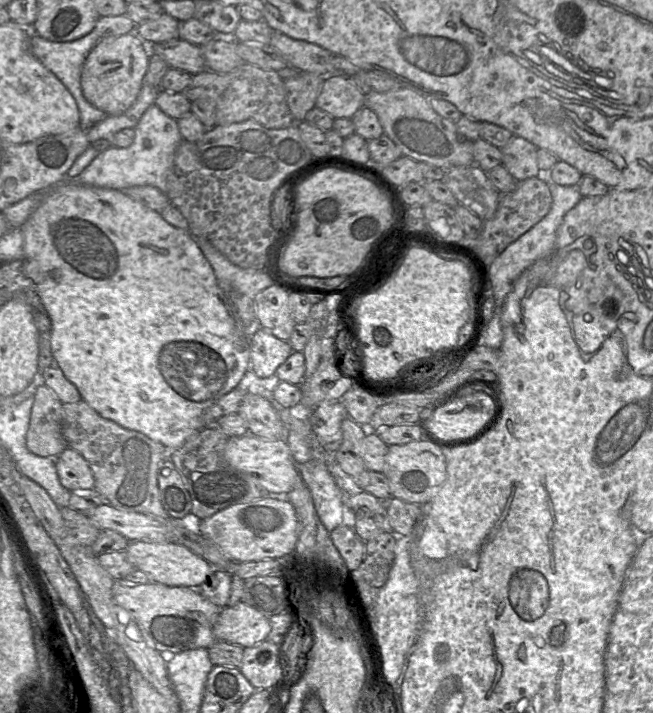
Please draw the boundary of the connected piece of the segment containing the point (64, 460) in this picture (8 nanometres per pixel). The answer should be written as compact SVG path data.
M67 447L58 457L57 474L62 486L70 492L94 489L91 468L82 455Z

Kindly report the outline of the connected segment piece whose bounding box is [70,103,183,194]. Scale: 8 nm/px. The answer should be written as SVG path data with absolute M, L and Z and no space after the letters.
M155 103L140 118L134 128L134 142L127 148L110 146L88 165L72 182L116 190L150 185L167 193L167 176L173 167L174 154L183 141L178 121L165 114Z

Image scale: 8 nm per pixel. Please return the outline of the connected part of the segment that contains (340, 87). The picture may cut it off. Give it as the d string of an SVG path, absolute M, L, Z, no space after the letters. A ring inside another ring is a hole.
M326 75L321 86L316 107L333 119L352 119L365 106L365 95L349 79Z

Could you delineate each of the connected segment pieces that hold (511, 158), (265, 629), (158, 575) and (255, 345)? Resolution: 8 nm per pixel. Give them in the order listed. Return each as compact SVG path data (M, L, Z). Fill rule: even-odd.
M513 135L512 139L501 148L502 165L516 181L522 181L541 175L537 162L537 147L527 139Z
M243 602L220 609L213 625L216 640L243 648L254 647L265 641L270 631L269 618Z
M130 542L124 551L135 569L148 574L152 582L168 587L200 587L213 572L205 559L176 543Z
M259 327L252 336L250 368L261 379L271 377L292 352L289 341L278 339Z

